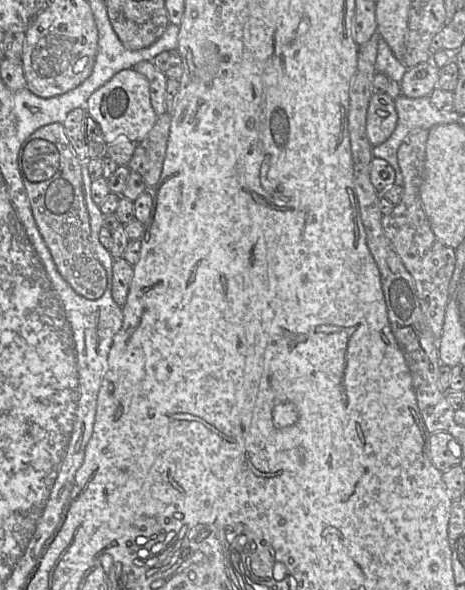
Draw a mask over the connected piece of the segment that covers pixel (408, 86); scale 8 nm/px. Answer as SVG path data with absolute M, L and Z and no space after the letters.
M432 60L408 68L401 82L401 94L408 98L429 96L440 76L440 69Z

